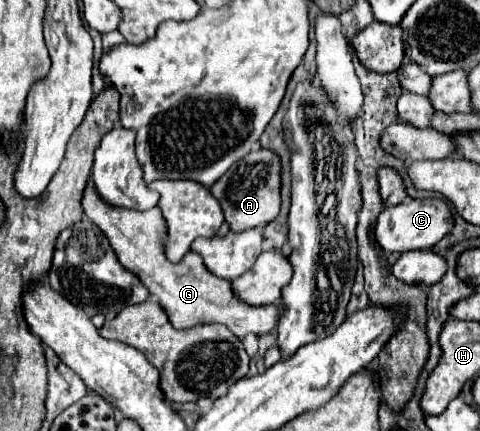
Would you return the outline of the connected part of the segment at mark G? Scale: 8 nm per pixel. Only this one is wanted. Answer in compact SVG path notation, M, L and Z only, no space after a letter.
M93 182L87 184L85 196L83 196L83 210L85 214L105 232L111 246L117 252L119 262L129 268L131 272L137 272L141 280L145 280L149 292L159 298L159 304L165 308L171 324L179 330L197 326L197 324L225 324L237 338L245 338L247 334L267 334L271 332L281 314L283 306L249 306L241 302L231 286L231 280L217 280L213 276L201 256L195 252L189 252L179 264L173 264L165 258L165 218L161 216L159 208L151 208L147 212L137 210L121 210L121 208L109 208L109 204L101 204L97 200L97 192L93 192Z

